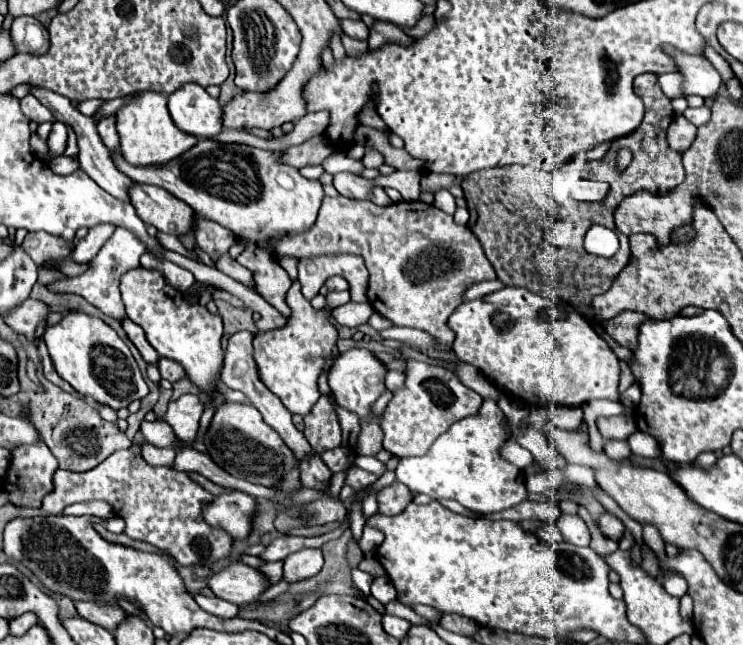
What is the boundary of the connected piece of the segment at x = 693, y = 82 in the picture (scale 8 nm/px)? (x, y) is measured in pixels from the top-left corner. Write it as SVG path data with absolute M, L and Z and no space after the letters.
M663 45L663 51L673 59L677 73L683 75L683 95L699 95L703 99L715 97L721 87L719 71L701 55L687 55L673 45Z

